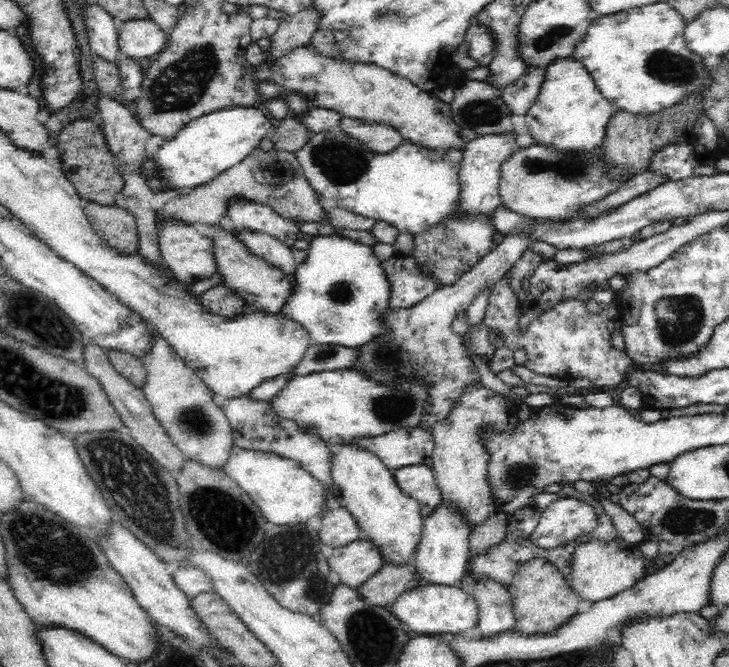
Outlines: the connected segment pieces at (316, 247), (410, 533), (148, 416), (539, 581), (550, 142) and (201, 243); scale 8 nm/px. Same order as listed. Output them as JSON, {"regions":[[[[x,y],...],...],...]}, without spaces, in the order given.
{"regions":[[[[339,234],[310,237],[310,247],[304,263],[297,267],[293,294],[281,312],[304,325],[314,344],[338,344],[348,348],[362,348],[370,342],[390,332],[386,314],[392,312],[390,306],[390,282],[383,262],[375,255],[371,246],[354,242]]],[[[353,443],[332,444],[331,449],[330,464],[336,502],[352,513],[360,525],[363,538],[382,547],[386,563],[407,563],[421,537],[423,516],[420,503],[399,488],[393,469],[384,465],[376,453]]],[[[87,342],[84,354],[84,368],[90,375],[102,383],[110,402],[120,413],[124,421],[125,430],[132,434],[132,438],[142,445],[148,454],[152,455],[158,464],[171,471],[174,476],[184,468],[184,462],[188,459],[183,452],[170,440],[168,433],[160,426],[158,420],[151,411],[149,402],[142,388],[136,388],[130,380],[122,378],[117,370],[109,363],[107,352],[94,344]]],[[[533,558],[521,565],[508,588],[516,617],[516,634],[550,634],[566,626],[580,612],[581,598],[571,589],[567,577],[544,558]]],[[[573,57],[562,58],[546,67],[546,82],[536,102],[524,115],[525,124],[536,144],[560,154],[600,153],[606,128],[618,109],[599,93],[588,71]]],[[[163,225],[163,228],[158,232],[158,240],[164,265],[181,282],[194,284],[196,281],[210,278],[219,272],[213,240],[202,236],[196,228],[188,225]]]]}

